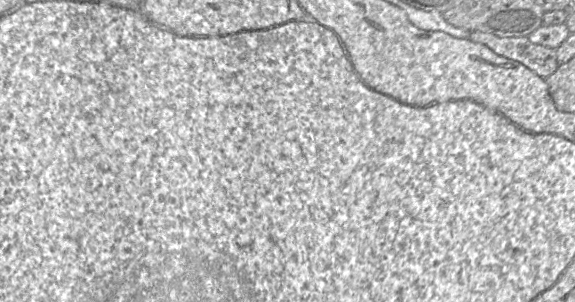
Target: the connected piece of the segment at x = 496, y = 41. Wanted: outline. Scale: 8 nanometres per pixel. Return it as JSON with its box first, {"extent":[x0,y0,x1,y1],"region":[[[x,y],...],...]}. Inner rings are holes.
{"extent":[469,31,559,80],"region":[[[473,31],[469,39],[486,45],[497,55],[520,62],[544,80],[559,67],[556,49],[534,44],[528,37],[498,37]]]}

